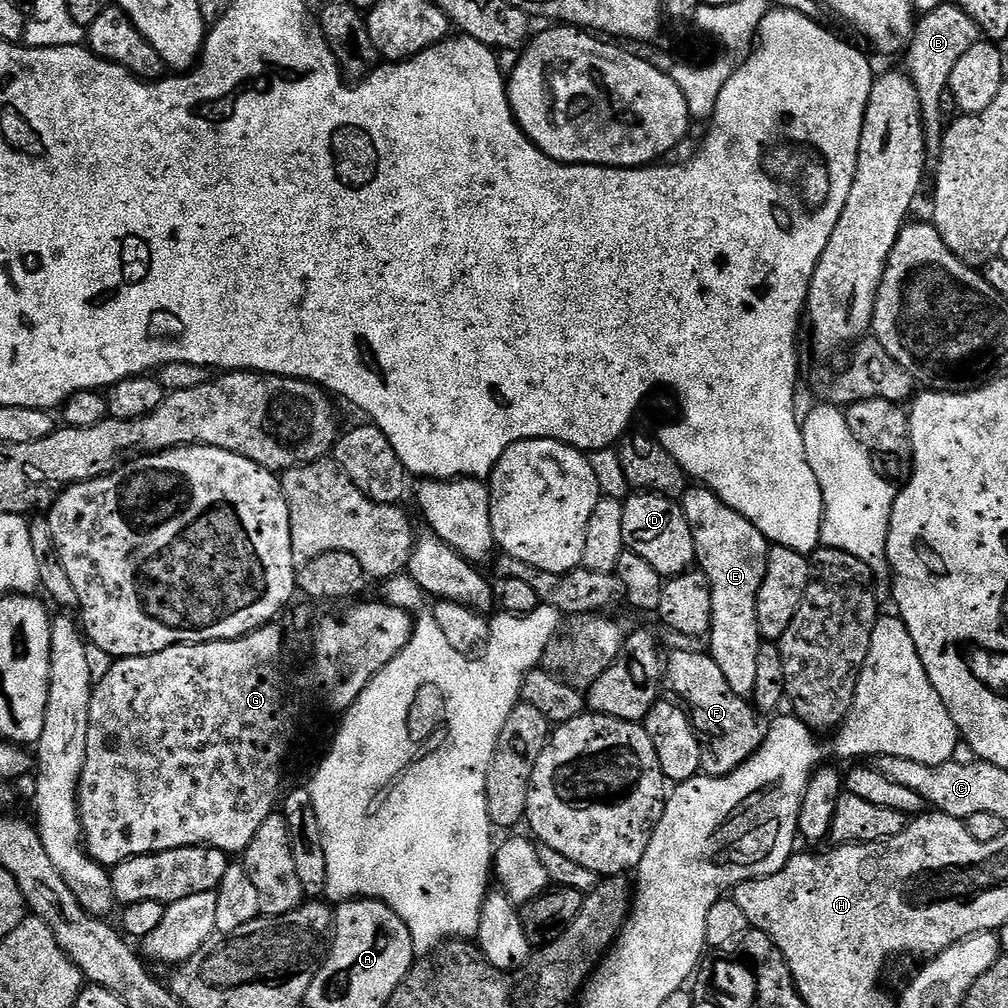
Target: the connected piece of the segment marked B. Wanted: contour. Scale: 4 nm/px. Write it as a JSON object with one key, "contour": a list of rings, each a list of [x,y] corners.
{"contour":[[[951,2],[940,3],[937,8],[923,13],[915,21],[912,40],[906,49],[906,74],[912,80],[920,103],[920,117],[924,120],[924,146],[929,157],[939,157],[944,141],[946,117],[942,111],[942,94],[948,91],[950,74],[954,74],[958,58],[962,58],[962,54],[966,54],[966,50],[970,50],[970,46],[974,46],[980,39],[976,23]]]}

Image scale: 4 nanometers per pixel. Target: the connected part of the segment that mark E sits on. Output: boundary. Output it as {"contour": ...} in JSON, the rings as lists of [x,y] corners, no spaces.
{"contour":[[[703,486],[689,487],[684,493],[682,507],[686,514],[686,522],[690,522],[690,534],[694,534],[694,550],[699,571],[706,574],[712,591],[712,631],[710,654],[714,662],[718,662],[718,670],[730,682],[730,690],[745,698],[751,697],[754,690],[756,668],[758,666],[758,650],[762,637],[758,630],[758,590],[762,586],[762,578],[768,565],[770,542],[742,514],[738,514],[726,502],[719,500],[709,488]]]}

